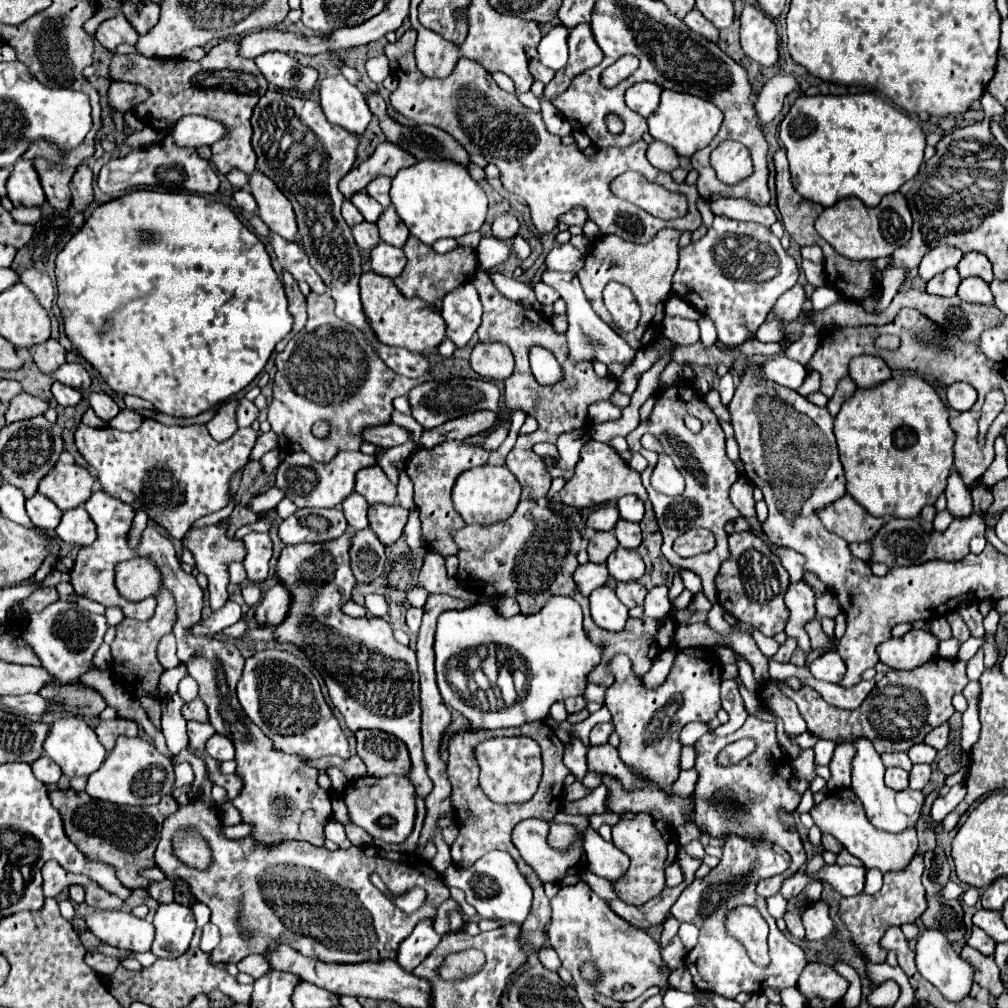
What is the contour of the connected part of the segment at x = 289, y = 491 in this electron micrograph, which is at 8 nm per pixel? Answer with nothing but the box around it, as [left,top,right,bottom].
[276,450,376,508]

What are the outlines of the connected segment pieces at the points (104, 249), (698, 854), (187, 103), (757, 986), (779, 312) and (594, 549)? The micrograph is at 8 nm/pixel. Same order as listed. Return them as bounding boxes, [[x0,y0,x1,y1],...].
[[56,190,292,416],[682,840,706,862],[110,38,268,174],[670,836,808,998],[770,284,808,324],[588,532,618,564]]

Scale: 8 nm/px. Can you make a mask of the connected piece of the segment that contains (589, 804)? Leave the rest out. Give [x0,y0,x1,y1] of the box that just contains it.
[564,784,606,814]

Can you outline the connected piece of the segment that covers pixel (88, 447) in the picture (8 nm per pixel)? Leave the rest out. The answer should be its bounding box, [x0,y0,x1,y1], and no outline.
[76,418,260,538]

